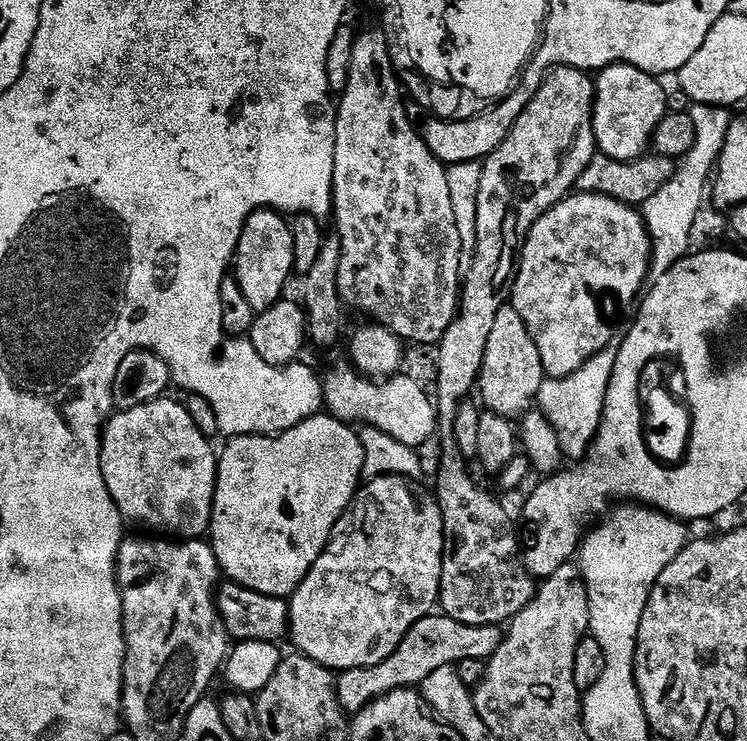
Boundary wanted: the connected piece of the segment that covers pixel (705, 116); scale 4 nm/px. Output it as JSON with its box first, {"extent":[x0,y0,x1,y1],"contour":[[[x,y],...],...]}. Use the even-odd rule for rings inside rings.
{"extent":[642,104,731,277],"contour":[[[694,104],[689,114],[696,128],[695,144],[690,152],[679,161],[675,174],[642,206],[644,224],[648,227],[648,234],[652,238],[652,267],[653,277],[666,274],[670,266],[677,264],[684,256],[689,255],[691,249],[690,229],[693,228],[694,214],[706,199],[706,189],[710,184],[718,158],[723,150],[731,113],[720,106]]]}

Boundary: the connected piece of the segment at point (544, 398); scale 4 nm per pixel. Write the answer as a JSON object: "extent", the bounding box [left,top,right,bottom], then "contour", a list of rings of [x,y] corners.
{"extent":[536,348,616,454],"contour":[[[603,348],[598,354],[591,356],[574,374],[559,378],[546,378],[536,395],[536,404],[556,431],[558,442],[565,448],[572,448],[579,454],[587,453],[592,447],[596,432],[602,422],[602,410],[606,402],[606,390],[610,382],[610,374],[614,374],[616,348]]]}

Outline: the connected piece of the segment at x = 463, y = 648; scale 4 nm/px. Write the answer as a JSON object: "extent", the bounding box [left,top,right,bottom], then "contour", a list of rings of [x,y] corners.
{"extent":[336,614,505,712],"contour":[[[443,614],[427,616],[408,631],[398,650],[394,650],[394,654],[390,654],[386,662],[378,662],[378,666],[369,668],[351,668],[339,673],[336,676],[336,697],[345,712],[361,712],[370,702],[394,690],[415,689],[423,685],[424,680],[434,674],[434,670],[458,665],[466,658],[478,658],[485,662],[491,660],[505,635],[505,629],[498,624],[470,626]]]}

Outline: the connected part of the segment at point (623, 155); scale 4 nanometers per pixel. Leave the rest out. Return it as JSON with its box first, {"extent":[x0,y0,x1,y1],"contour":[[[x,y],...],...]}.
{"extent":[592,64,669,160],"contour":[[[611,64],[609,68],[599,69],[594,83],[596,101],[592,107],[592,129],[596,135],[597,149],[610,158],[639,160],[649,151],[656,127],[662,122],[664,116],[669,114],[667,95],[662,92],[662,86],[659,85],[657,77],[651,72],[643,72],[629,64]]]}

